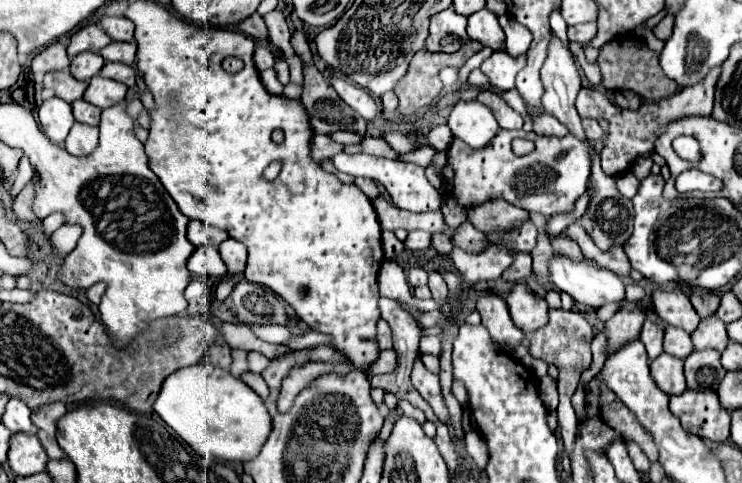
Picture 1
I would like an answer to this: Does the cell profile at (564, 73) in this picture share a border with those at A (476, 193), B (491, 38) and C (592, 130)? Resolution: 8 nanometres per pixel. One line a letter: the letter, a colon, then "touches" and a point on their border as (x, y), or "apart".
A: touches (577, 137)
B: apart
C: touches (583, 130)

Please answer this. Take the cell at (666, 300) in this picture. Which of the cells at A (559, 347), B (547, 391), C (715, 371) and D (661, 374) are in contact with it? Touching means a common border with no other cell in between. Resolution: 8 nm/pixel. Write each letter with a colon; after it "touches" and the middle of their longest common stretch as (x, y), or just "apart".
A: apart
B: apart
C: apart
D: apart

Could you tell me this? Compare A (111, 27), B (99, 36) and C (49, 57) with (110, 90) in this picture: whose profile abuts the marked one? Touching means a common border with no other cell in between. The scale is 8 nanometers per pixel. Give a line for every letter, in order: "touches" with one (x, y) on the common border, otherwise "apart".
A: apart
B: apart
C: apart

